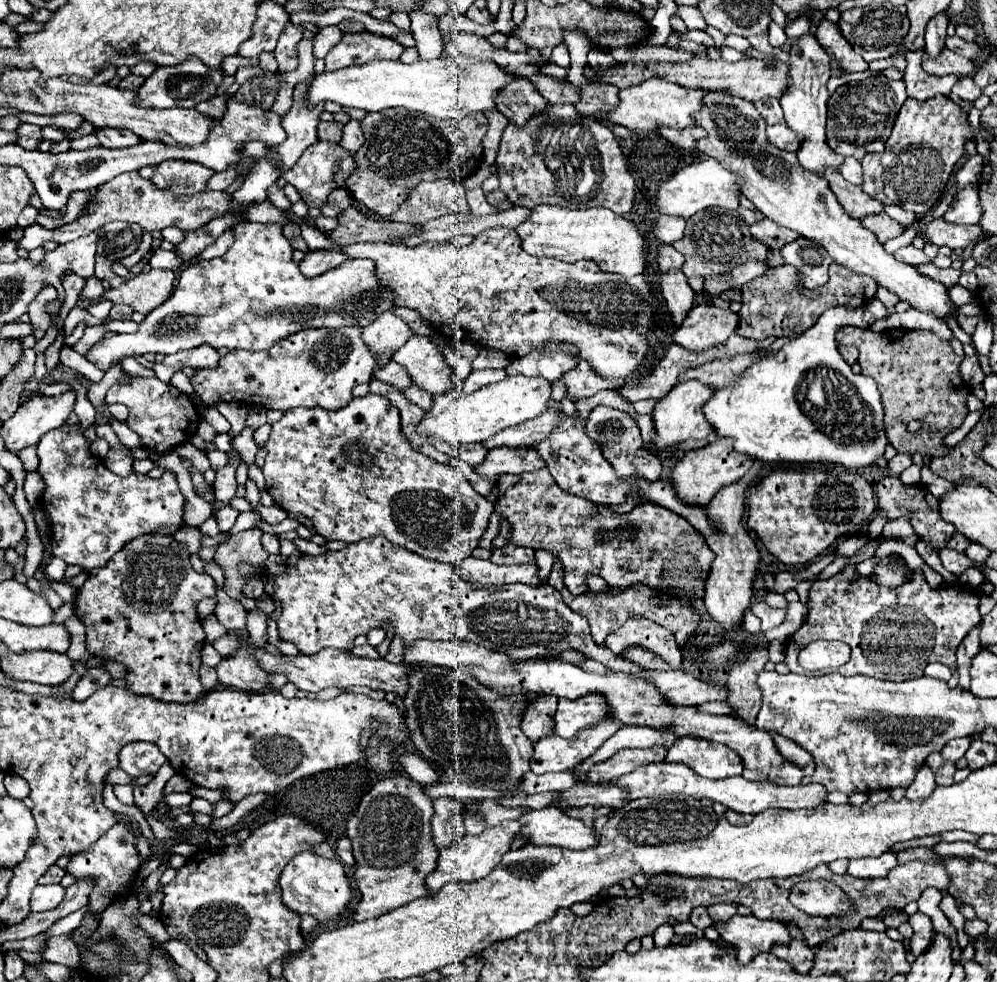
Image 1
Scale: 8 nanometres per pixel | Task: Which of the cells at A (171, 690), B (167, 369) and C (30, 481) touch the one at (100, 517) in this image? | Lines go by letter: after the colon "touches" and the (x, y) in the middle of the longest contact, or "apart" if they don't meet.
A: touches (130, 542)
B: apart
C: touches (44, 486)

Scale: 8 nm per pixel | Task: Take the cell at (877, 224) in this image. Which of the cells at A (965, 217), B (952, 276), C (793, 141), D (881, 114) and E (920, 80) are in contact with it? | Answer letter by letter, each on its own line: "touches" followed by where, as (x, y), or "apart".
A: apart
B: apart
C: apart
D: apart
E: apart

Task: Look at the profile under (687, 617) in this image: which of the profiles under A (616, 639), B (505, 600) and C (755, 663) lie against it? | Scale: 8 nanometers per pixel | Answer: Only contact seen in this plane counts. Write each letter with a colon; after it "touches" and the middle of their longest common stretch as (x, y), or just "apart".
A: touches (649, 620)
B: touches (575, 612)
C: apart

